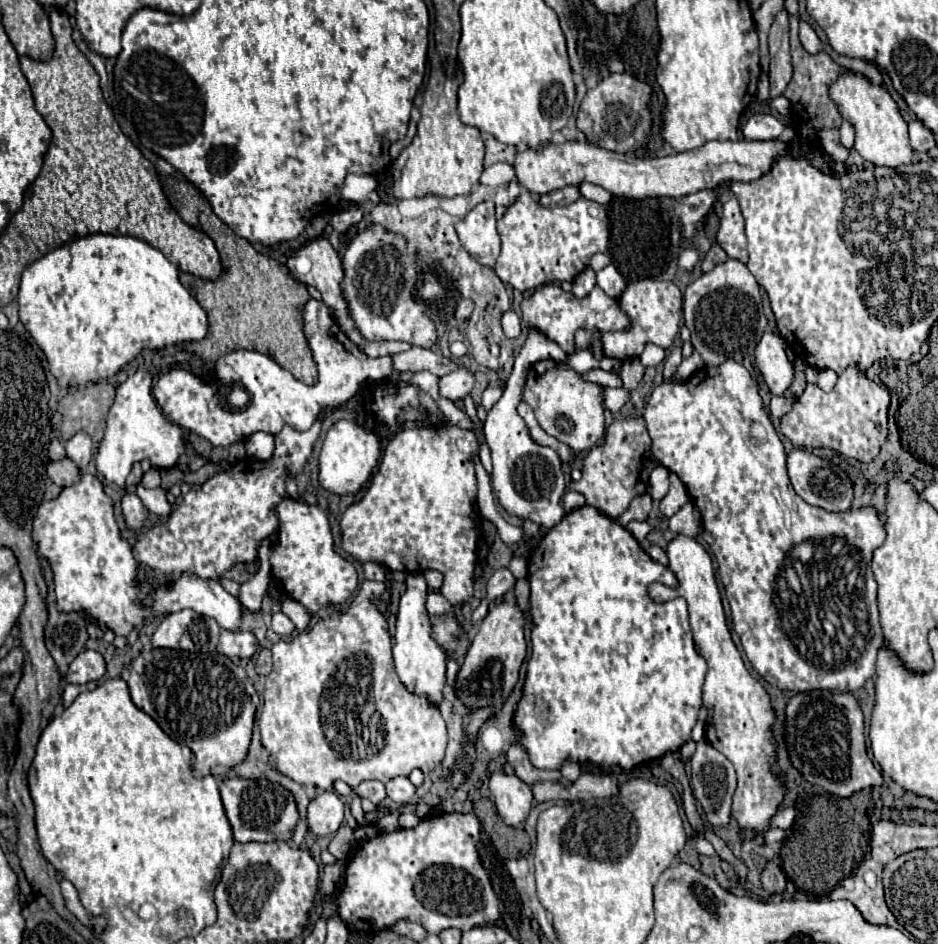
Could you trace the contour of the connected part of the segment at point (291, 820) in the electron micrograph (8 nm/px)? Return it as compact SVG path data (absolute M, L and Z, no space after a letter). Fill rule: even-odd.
M230 777L224 779L220 785L220 797L222 805L226 811L226 817L232 825L232 835L240 843L248 841L288 841L294 833L296 821L298 821L298 809L292 793L284 789L282 785L270 783L266 779L252 781L252 779L240 779L240 777Z

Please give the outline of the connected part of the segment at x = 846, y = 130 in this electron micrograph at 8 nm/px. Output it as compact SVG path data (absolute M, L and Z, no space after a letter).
M844 121L842 127L840 127L840 141L842 141L844 147L852 147L854 145L854 127L848 121Z

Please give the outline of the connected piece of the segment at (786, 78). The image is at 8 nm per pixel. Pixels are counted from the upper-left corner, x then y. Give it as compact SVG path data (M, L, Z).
M782 9L770 29L770 97L784 93L786 85L792 79L790 63L790 45L788 45L788 11Z

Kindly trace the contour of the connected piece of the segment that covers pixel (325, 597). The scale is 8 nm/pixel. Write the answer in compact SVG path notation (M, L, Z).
M284 499L276 507L280 529L278 541L270 551L272 573L282 581L288 595L300 601L310 613L316 613L324 605L344 603L358 585L354 565L334 551L334 537L328 523L328 511L316 505Z

